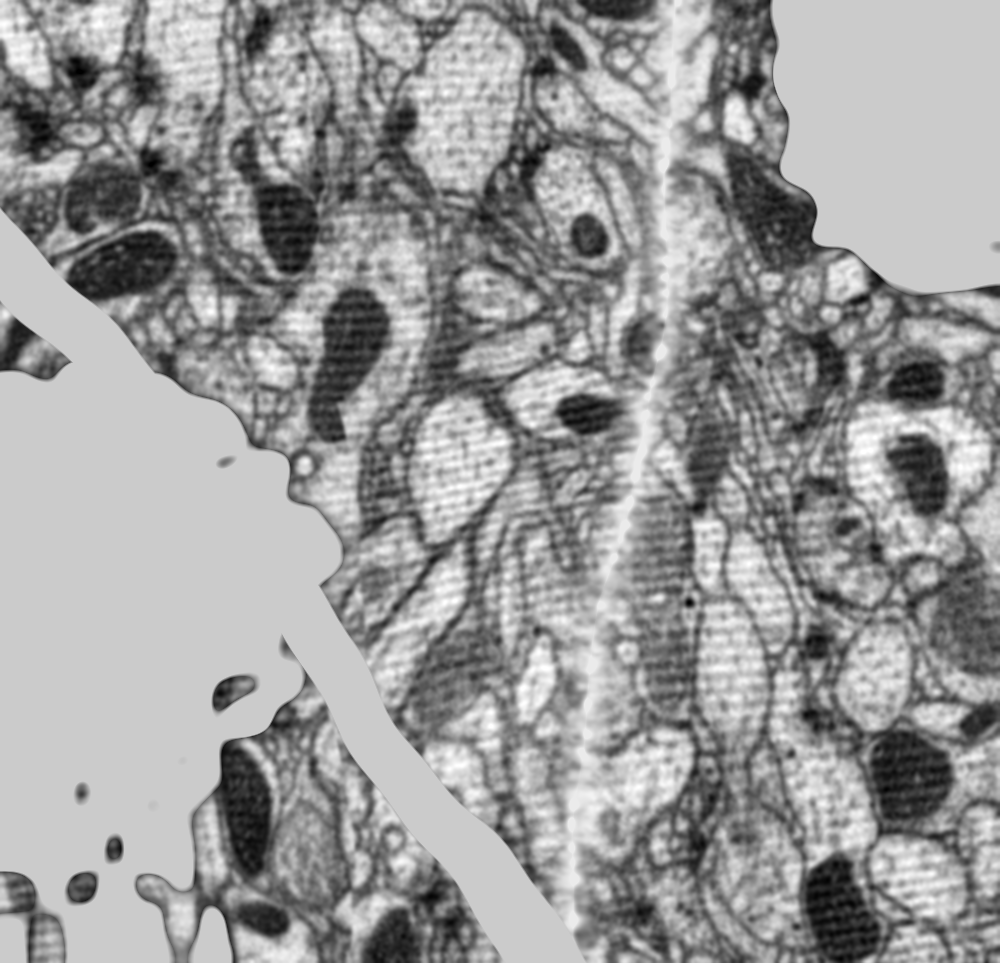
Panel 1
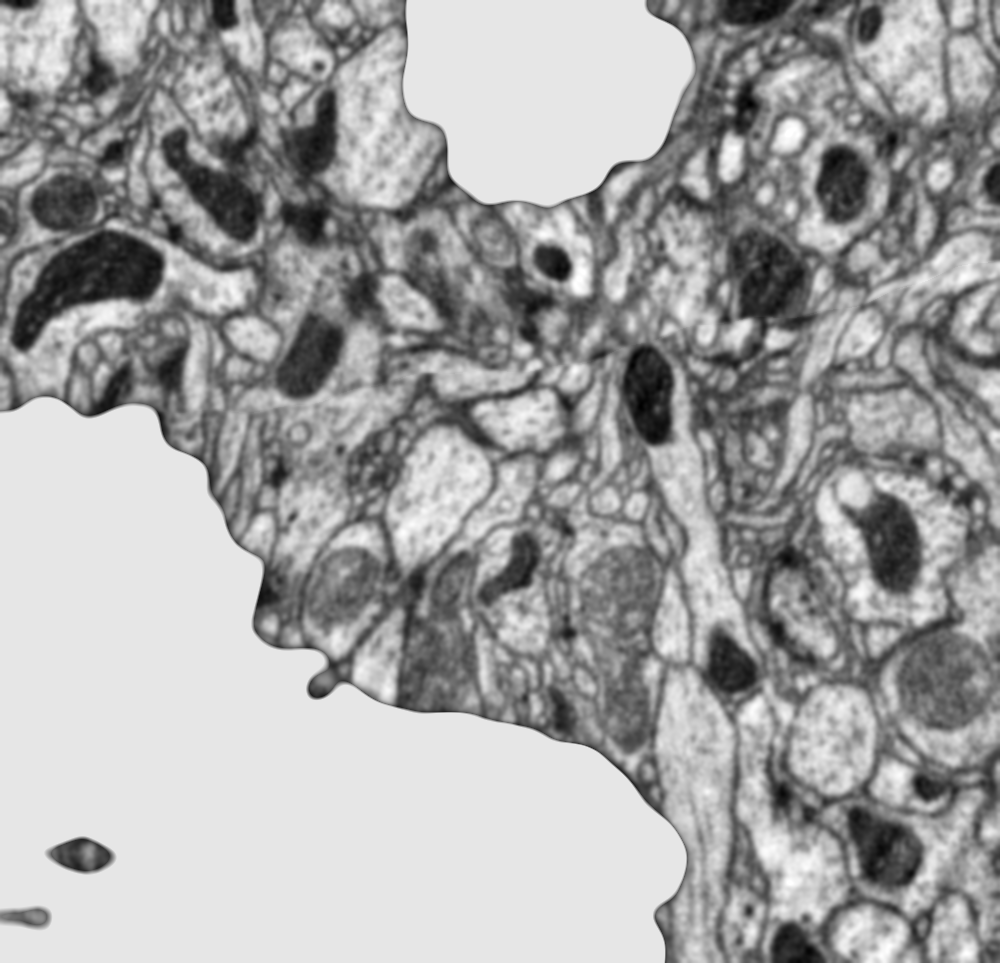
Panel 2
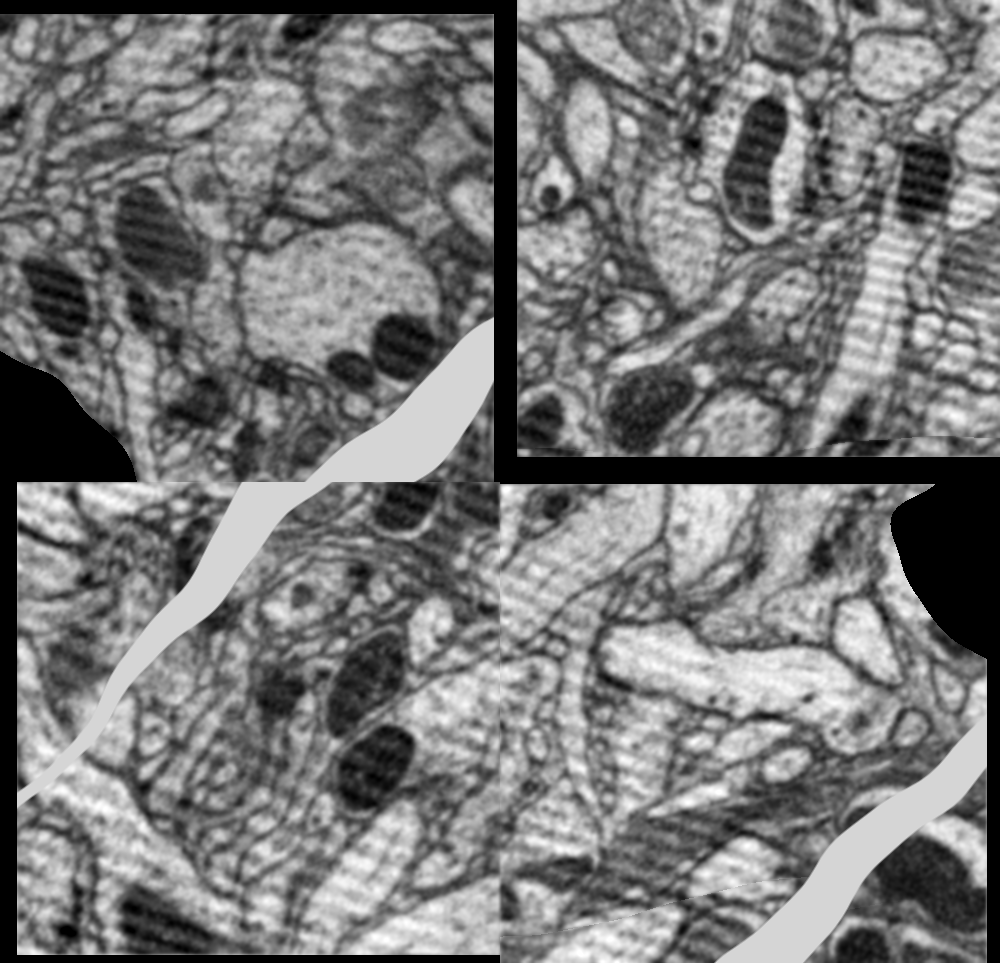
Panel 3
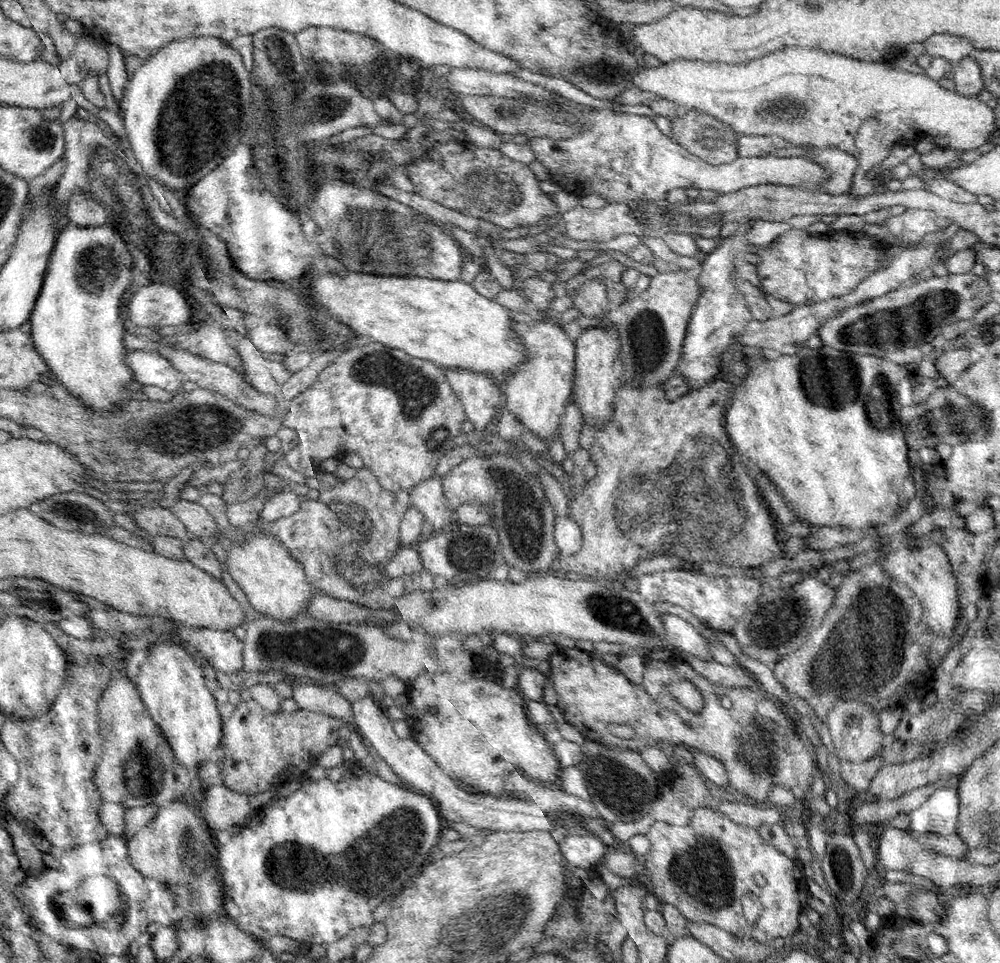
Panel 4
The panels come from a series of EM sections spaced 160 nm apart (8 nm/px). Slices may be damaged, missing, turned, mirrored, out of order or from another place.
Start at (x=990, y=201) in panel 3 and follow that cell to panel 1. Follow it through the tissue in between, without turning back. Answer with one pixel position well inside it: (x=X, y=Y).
(x=692, y=469)

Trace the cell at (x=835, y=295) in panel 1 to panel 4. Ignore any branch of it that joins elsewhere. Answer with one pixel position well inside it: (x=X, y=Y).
(x=584, y=850)

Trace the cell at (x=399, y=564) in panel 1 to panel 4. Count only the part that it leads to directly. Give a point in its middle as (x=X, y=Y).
(x=374, y=233)

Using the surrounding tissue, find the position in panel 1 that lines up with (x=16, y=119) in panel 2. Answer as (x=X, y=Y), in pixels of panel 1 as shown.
(x=72, y=108)

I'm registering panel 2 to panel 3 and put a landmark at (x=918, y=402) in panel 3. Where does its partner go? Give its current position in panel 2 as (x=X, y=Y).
(x=610, y=435)

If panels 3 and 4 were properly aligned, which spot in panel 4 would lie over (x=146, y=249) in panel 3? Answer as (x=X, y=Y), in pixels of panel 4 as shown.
(x=864, y=661)

